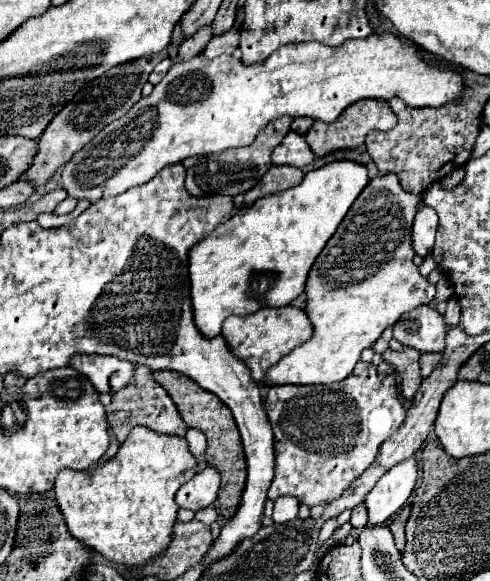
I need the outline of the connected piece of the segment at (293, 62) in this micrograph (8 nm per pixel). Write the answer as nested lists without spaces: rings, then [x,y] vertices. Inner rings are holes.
[[[374,32],[368,38],[346,40],[336,48],[320,42],[284,44],[266,60],[250,66],[228,54],[220,54],[212,60],[208,60],[204,54],[198,54],[188,62],[176,62],[154,86],[150,96],[142,96],[120,120],[102,128],[82,150],[78,150],[70,158],[70,162],[62,168],[62,188],[70,198],[78,202],[112,198],[132,186],[148,182],[164,166],[182,162],[188,156],[202,156],[236,146],[250,146],[252,140],[256,140],[256,136],[268,124],[272,124],[272,120],[278,120],[282,116],[308,116],[312,120],[334,122],[344,108],[364,98],[390,100],[398,96],[412,108],[440,108],[442,104],[460,98],[466,90],[466,70],[442,58],[436,58],[434,64],[430,64],[424,56],[426,50],[422,46],[416,46],[416,42],[408,38],[400,38],[392,32]]]

